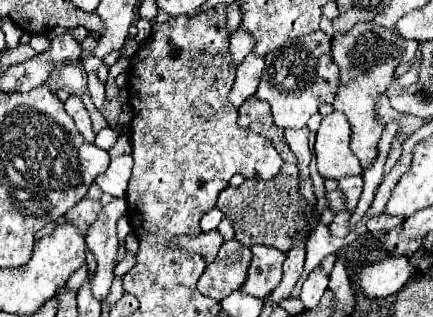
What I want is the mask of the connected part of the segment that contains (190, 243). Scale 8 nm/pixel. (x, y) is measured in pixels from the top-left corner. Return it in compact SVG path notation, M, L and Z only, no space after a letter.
M209 231L209 233L199 233L195 237L191 235L181 235L179 239L175 239L175 245L181 247L183 251L201 255L205 259L205 263L213 263L213 259L217 257L219 247L223 245L223 237L219 231Z

